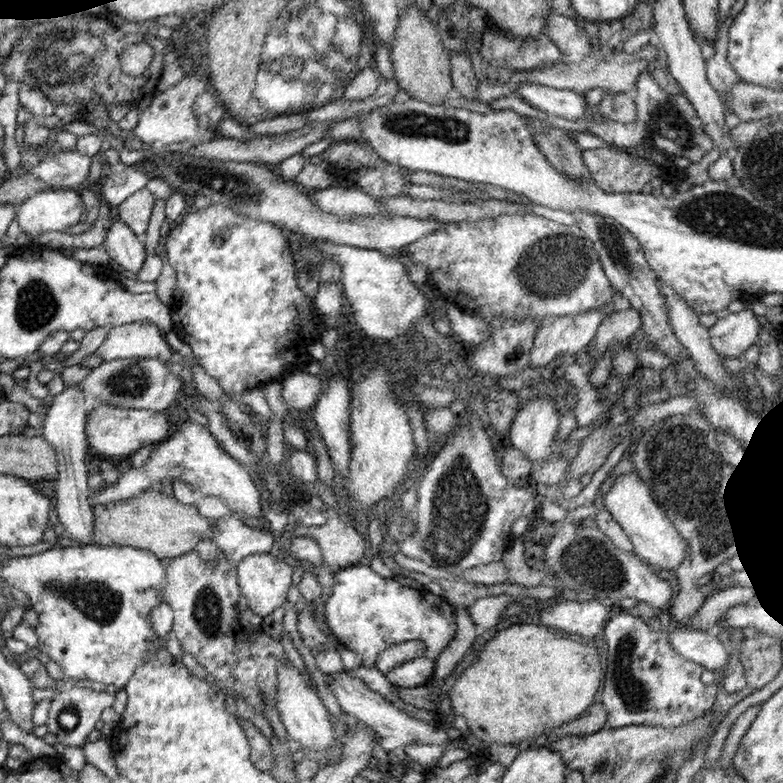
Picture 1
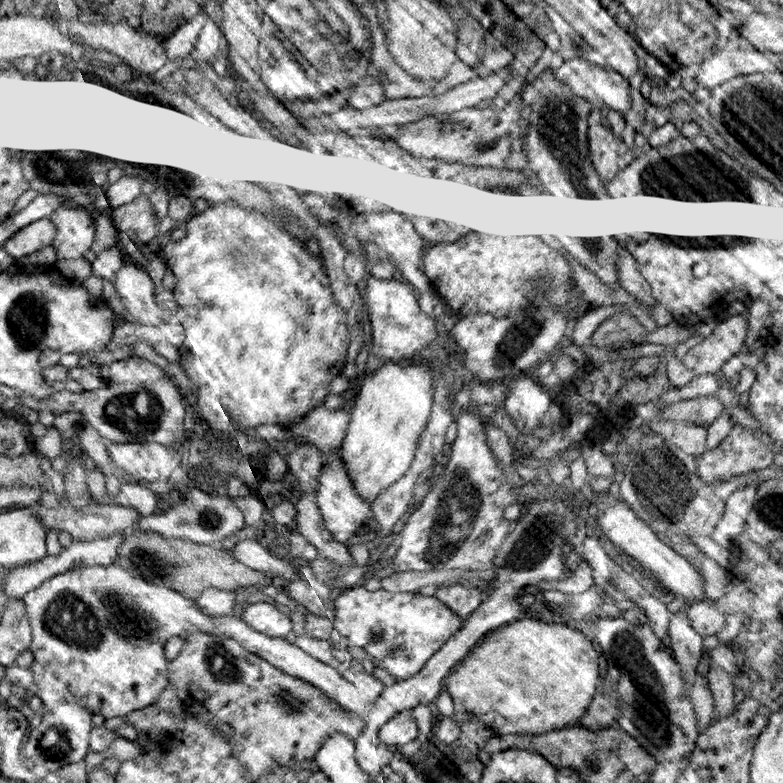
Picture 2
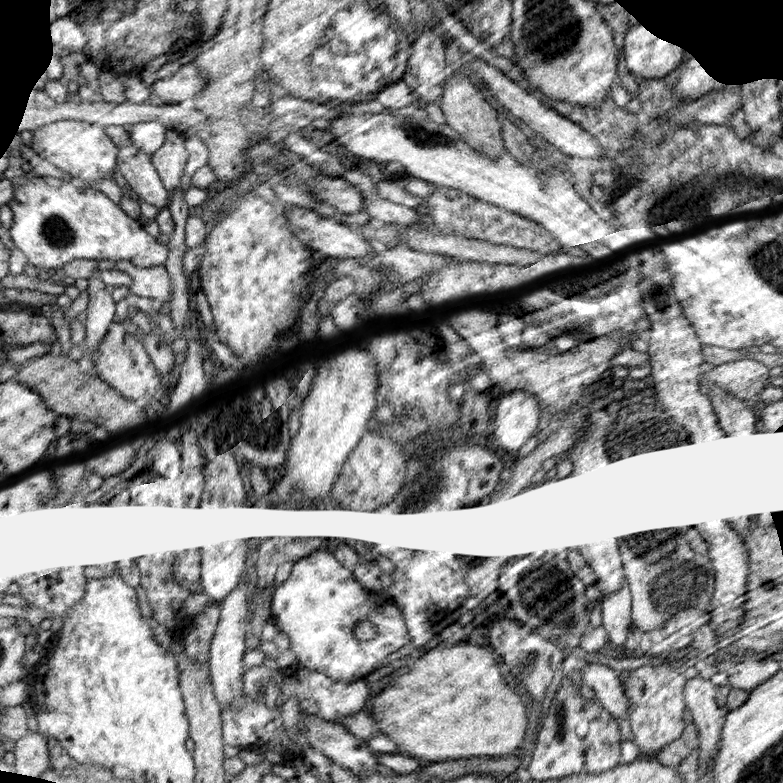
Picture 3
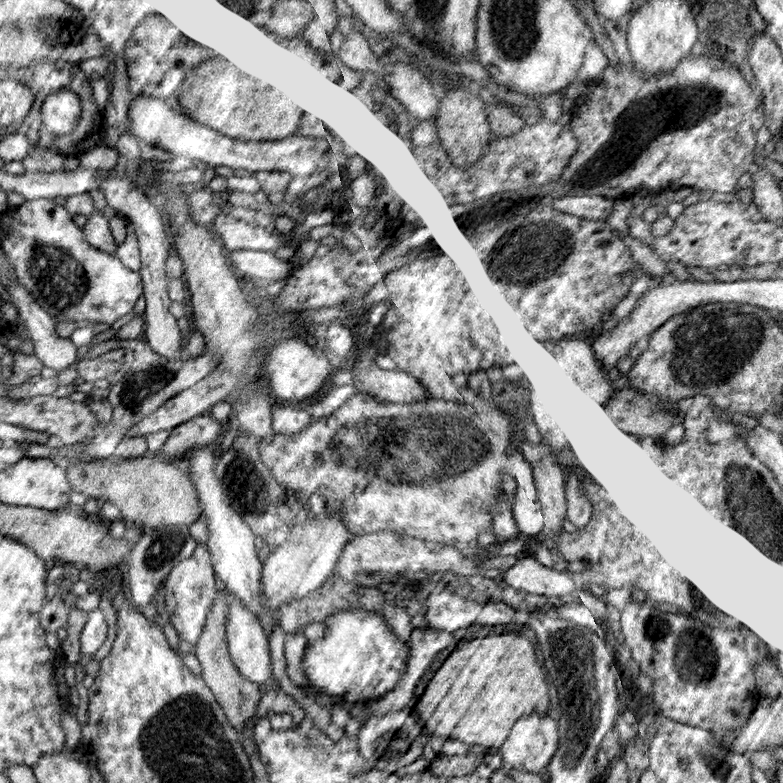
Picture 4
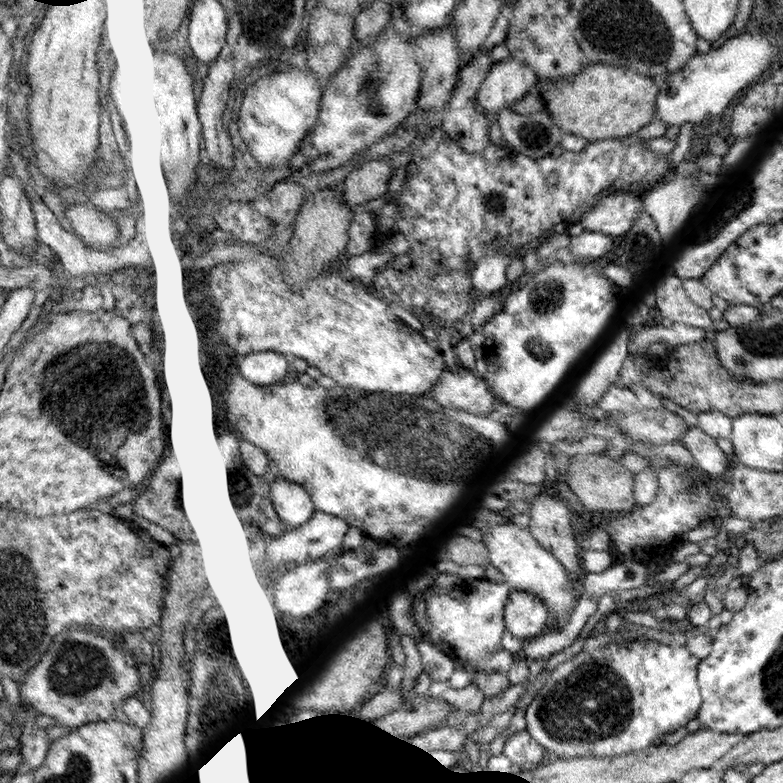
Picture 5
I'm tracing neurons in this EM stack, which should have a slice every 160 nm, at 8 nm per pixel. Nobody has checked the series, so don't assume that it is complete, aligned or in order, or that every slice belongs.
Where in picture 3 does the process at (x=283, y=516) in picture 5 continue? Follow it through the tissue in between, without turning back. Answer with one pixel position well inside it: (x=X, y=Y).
(x=518, y=415)

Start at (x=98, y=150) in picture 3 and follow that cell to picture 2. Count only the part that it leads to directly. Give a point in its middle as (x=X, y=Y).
(x=29, y=239)

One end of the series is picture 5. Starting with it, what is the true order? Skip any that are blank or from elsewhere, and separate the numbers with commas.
5, 4, 3, 1, 2

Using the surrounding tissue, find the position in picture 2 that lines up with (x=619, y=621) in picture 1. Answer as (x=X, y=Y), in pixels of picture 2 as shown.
(x=608, y=621)

